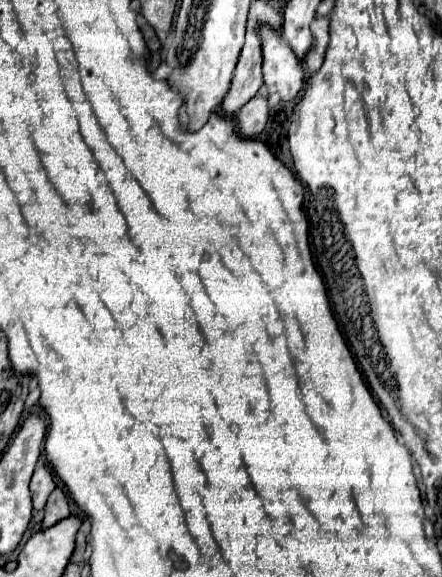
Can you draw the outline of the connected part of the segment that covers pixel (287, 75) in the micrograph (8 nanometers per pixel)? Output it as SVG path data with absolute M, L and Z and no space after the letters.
M259 25L263 53L263 79L269 95L277 93L281 101L293 101L303 91L303 69L291 47L271 25Z

